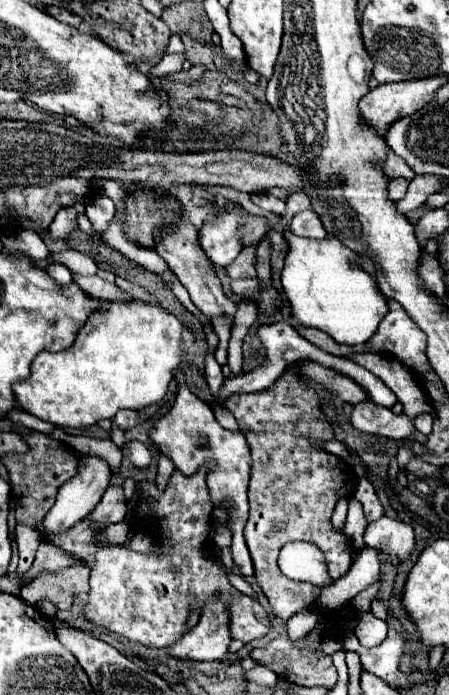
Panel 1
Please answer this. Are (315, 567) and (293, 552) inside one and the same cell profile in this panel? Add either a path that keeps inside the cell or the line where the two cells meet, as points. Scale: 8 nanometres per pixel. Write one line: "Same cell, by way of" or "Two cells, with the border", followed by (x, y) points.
Same cell, by way of (304, 562)

